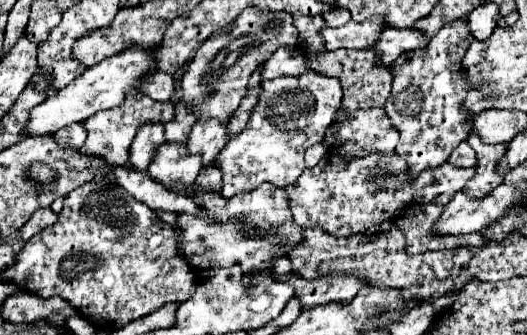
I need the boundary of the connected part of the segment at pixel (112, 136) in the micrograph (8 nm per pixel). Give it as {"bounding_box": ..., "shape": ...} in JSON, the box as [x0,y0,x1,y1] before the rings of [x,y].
{"bounding_box":[81,91,175,165],"shape":[[[131,91],[127,93],[127,101],[119,105],[119,109],[107,109],[95,113],[95,117],[89,117],[83,125],[87,129],[87,141],[81,149],[85,155],[97,155],[107,159],[111,165],[127,165],[129,157],[129,147],[135,137],[135,133],[145,125],[145,123],[155,123],[155,125],[165,125],[175,119],[175,105],[171,101],[153,101],[149,95]]]}

